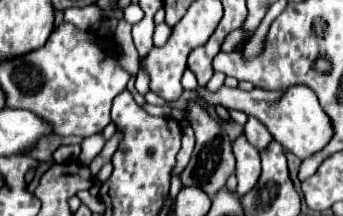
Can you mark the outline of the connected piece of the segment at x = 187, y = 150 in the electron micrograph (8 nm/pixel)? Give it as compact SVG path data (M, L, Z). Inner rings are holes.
M181 122L181 126L185 128L183 130L183 146L177 154L177 166L173 170L173 174L179 174L181 170L185 170L185 166L189 164L189 158L193 154L193 148L195 148L195 134L193 134L193 128L189 126L189 122ZM189 126L189 128L187 128Z

